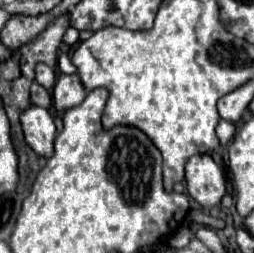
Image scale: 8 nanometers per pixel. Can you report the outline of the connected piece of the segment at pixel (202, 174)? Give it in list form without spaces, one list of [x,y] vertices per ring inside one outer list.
[[[194,155],[186,163],[186,187],[190,197],[202,207],[216,207],[226,193],[224,171],[210,155]]]

